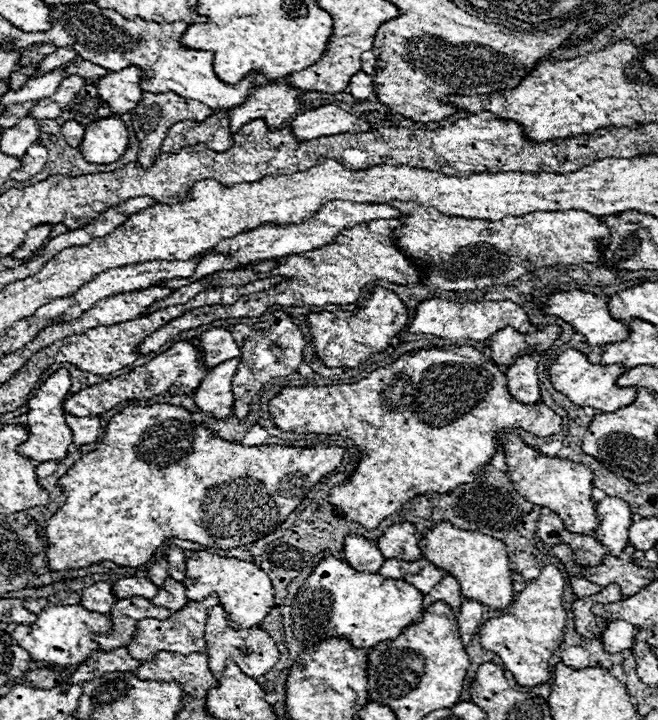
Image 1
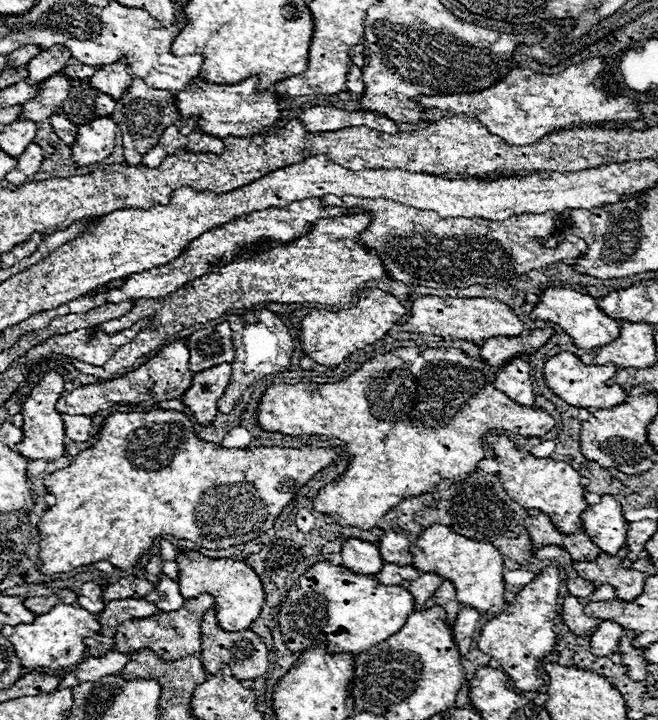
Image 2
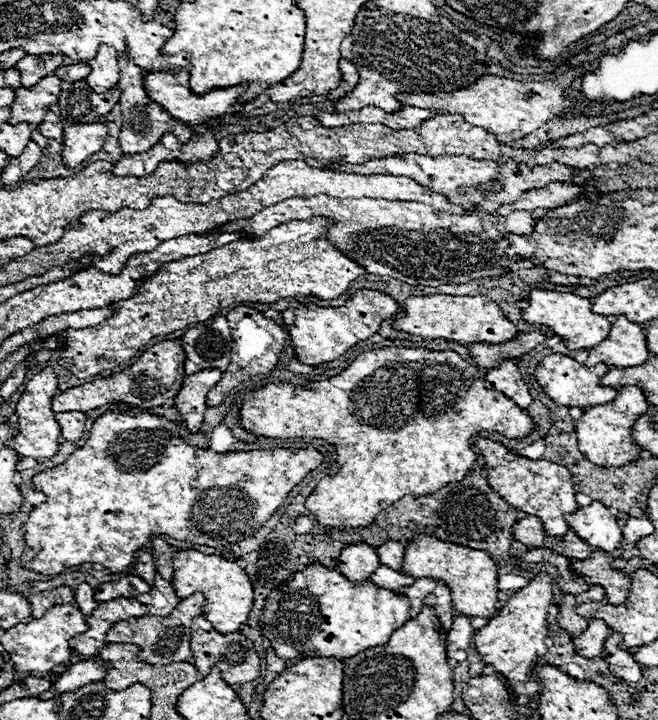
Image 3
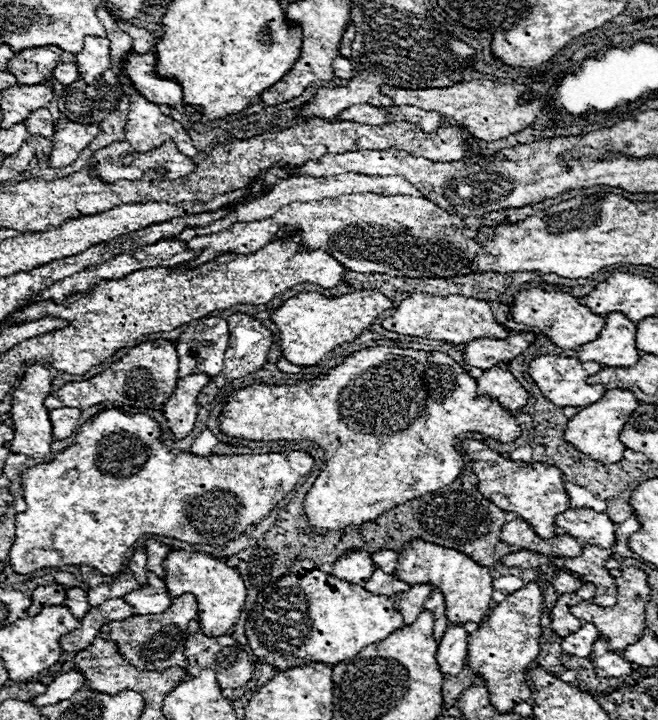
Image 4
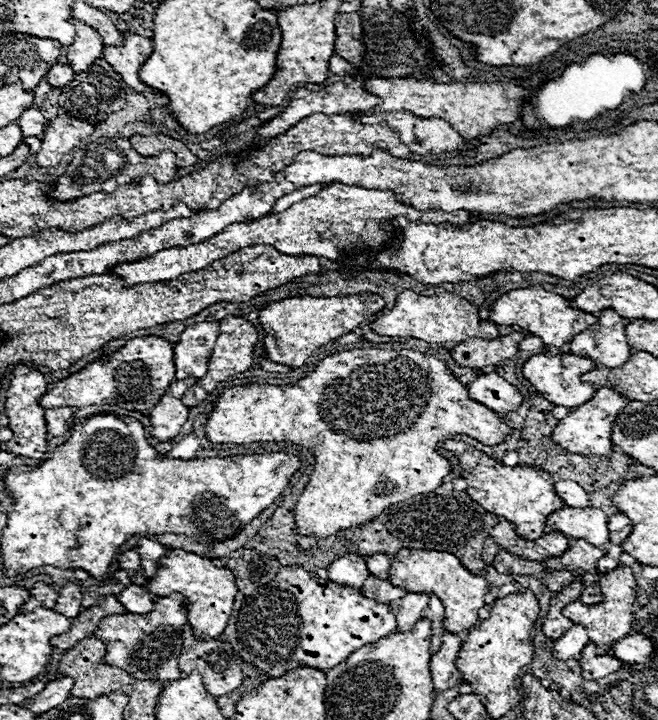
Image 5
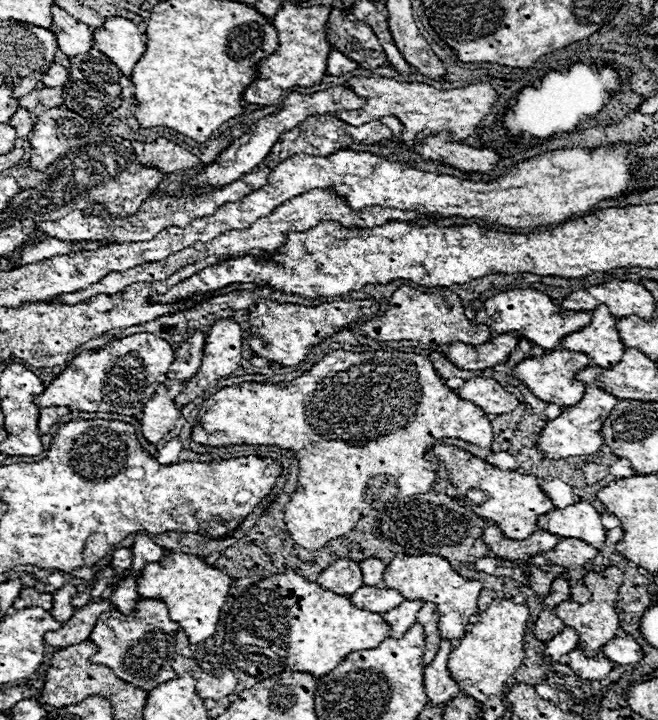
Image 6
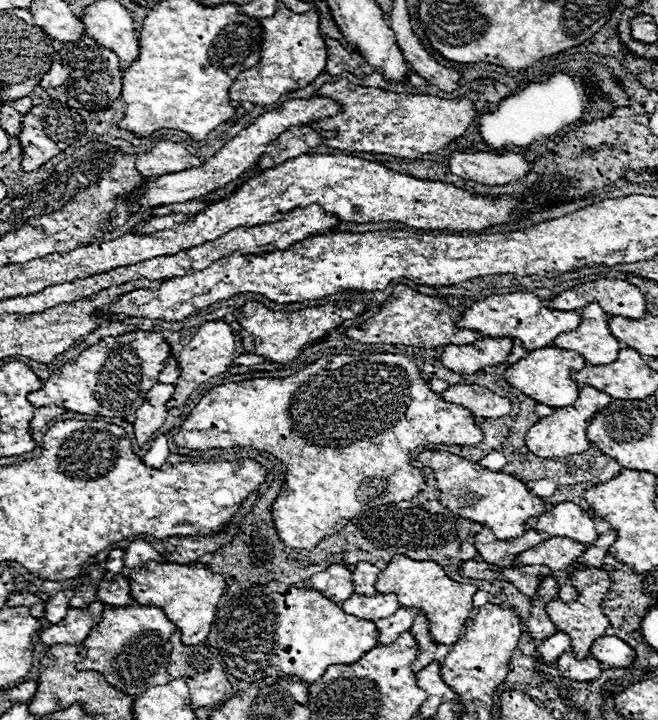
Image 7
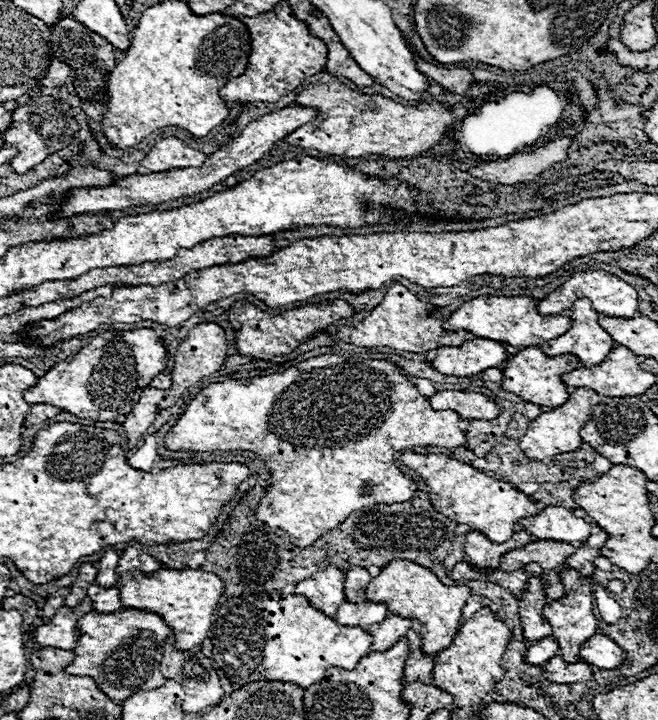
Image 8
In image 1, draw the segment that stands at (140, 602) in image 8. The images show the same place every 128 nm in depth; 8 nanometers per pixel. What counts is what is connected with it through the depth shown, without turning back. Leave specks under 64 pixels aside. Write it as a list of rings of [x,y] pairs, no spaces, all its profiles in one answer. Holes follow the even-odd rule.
[[[204,550],[192,552],[186,556],[186,578],[182,584],[188,600],[198,600],[216,594],[230,626],[236,630],[258,626],[274,606],[274,588],[268,574],[262,572],[256,564],[242,562],[238,558],[220,558]]]

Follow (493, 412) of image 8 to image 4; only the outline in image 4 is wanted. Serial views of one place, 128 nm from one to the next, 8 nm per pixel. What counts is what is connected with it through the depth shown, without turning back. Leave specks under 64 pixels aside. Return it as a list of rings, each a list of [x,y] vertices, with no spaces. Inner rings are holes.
[[[490,368],[480,378],[476,378],[476,382],[480,396],[492,396],[508,410],[518,410],[528,402],[528,392],[508,370]]]

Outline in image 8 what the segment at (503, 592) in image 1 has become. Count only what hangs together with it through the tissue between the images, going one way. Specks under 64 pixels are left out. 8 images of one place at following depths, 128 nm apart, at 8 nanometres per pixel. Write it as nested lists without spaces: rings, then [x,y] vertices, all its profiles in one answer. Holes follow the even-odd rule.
[[[392,560],[382,572],[372,578],[366,588],[366,600],[376,604],[388,604],[388,612],[404,618],[416,618],[422,622],[422,648],[428,654],[436,654],[452,644],[460,620],[462,606],[470,598],[468,586],[444,586],[434,572],[418,566],[410,560]]]

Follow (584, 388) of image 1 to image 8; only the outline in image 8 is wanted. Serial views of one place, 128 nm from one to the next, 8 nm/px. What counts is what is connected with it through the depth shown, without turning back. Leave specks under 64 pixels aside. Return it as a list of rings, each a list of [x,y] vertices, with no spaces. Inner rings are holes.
[[[524,348],[518,354],[514,354],[512,358],[508,358],[504,362],[504,390],[512,392],[516,396],[520,396],[526,402],[538,404],[538,406],[562,406],[568,400],[568,392],[566,386],[562,382],[562,374],[576,370],[578,368],[578,360],[576,356],[546,356],[540,348]]]

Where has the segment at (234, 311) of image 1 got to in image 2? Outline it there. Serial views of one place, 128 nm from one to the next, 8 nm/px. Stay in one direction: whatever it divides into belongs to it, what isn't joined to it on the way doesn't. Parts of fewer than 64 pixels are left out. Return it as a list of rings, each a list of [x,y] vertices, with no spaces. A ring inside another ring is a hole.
[[[336,216],[336,220],[316,220],[316,224],[312,224],[312,232],[308,232],[308,236],[300,236],[300,240],[294,240],[292,244],[270,244],[264,252],[258,252],[252,258],[236,258],[228,264],[212,266],[210,272],[198,276],[198,280],[188,282],[184,288],[178,288],[168,296],[156,300],[134,300],[132,312],[128,312],[128,316],[110,320],[108,324],[98,324],[94,328],[112,336],[144,318],[152,318],[152,324],[144,328],[144,332],[140,332],[132,344],[120,346],[108,364],[104,364],[104,368],[92,368],[88,364],[80,364],[78,360],[66,358],[62,358],[62,362],[72,364],[78,372],[108,380],[108,376],[118,374],[120,368],[132,366],[138,358],[158,348],[168,336],[194,324],[206,324],[226,314],[228,310],[252,308],[260,302],[316,302],[326,306],[348,304],[358,284],[388,276],[376,252],[366,252],[364,246],[356,240],[366,226],[368,216]]]

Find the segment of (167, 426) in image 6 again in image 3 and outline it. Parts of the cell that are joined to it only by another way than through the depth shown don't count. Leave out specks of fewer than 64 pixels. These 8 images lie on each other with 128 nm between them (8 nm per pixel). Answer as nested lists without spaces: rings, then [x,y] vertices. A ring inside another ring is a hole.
[[[196,372],[196,376],[188,376],[184,380],[184,388],[174,398],[174,408],[184,418],[186,428],[194,434],[200,430],[204,422],[204,410],[206,410],[206,394],[208,390],[220,380],[222,372]]]

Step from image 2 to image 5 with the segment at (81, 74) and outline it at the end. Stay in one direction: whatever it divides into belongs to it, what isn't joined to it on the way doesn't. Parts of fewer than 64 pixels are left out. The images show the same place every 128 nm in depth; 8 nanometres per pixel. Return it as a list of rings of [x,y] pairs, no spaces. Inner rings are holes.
[[[54,64],[46,76],[46,82],[54,88],[62,88],[62,86],[70,84],[72,80],[74,80],[74,72],[70,66],[64,66],[64,64]]]

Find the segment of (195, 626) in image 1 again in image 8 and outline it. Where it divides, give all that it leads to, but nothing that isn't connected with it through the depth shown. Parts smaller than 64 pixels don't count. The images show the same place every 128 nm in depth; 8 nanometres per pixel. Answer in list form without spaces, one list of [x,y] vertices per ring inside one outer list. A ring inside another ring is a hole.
[[[120,610],[112,614],[90,612],[80,618],[80,638],[74,648],[76,660],[68,664],[66,672],[72,676],[92,676],[96,686],[116,702],[124,702],[138,690],[152,690],[162,686],[166,678],[160,674],[160,662],[164,652],[164,640],[172,630],[158,614],[140,610]]]

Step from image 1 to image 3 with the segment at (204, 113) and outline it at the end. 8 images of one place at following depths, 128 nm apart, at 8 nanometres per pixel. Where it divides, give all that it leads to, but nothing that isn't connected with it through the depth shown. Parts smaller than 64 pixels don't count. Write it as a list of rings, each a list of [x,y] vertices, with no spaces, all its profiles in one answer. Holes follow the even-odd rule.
[[[126,52],[120,54],[120,80],[118,80],[118,88],[122,92],[120,98],[120,106],[122,106],[122,130],[120,130],[120,148],[124,154],[134,154],[134,152],[146,152],[148,148],[152,148],[152,144],[156,144],[156,140],[160,140],[160,136],[164,136],[164,132],[172,132],[178,140],[188,140],[188,136],[192,136],[190,128],[180,122],[174,120],[160,104],[156,104],[154,100],[148,98],[144,86],[142,86],[142,70],[134,64],[132,58],[128,58]]]

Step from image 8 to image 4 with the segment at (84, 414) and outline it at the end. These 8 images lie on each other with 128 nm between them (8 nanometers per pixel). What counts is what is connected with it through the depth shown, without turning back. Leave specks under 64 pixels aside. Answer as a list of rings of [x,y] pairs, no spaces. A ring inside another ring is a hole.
[[[160,338],[130,348],[130,352],[124,356],[124,370],[108,368],[102,374],[92,376],[90,380],[68,382],[60,390],[52,392],[44,400],[44,406],[48,410],[62,406],[86,410],[100,402],[122,402],[132,408],[160,408],[172,396],[176,382],[178,382],[178,352],[174,348],[174,342]]]

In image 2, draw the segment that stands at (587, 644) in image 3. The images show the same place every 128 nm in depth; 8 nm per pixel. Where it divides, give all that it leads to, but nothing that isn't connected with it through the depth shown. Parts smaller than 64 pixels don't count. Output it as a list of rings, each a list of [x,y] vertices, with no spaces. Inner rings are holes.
[[[604,620],[598,624],[598,630],[590,636],[590,652],[594,656],[608,656],[618,652],[618,642],[624,634],[624,628],[616,622]]]

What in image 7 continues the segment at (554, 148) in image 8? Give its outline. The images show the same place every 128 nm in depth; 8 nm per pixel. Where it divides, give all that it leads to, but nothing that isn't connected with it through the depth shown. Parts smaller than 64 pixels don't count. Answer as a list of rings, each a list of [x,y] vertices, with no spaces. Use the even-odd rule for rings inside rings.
[[[516,152],[450,154],[450,170],[456,176],[464,180],[474,180],[478,184],[488,184],[488,186],[498,186],[498,184],[504,186],[508,182],[518,182],[532,170],[532,166],[534,162],[524,160]]]

